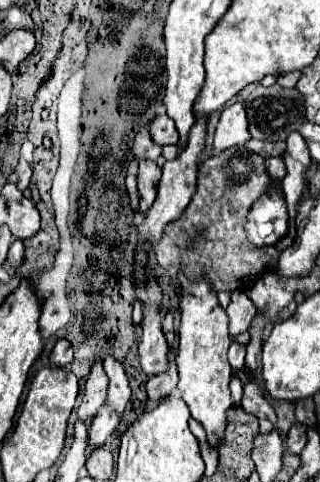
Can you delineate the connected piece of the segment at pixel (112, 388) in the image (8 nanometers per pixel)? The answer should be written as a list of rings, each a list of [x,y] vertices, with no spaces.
[[[105,357],[103,361],[105,373],[109,377],[109,393],[107,393],[107,405],[113,407],[119,415],[123,415],[129,397],[131,397],[131,389],[129,389],[129,379],[125,375],[125,369],[119,361],[115,361],[113,357]]]

